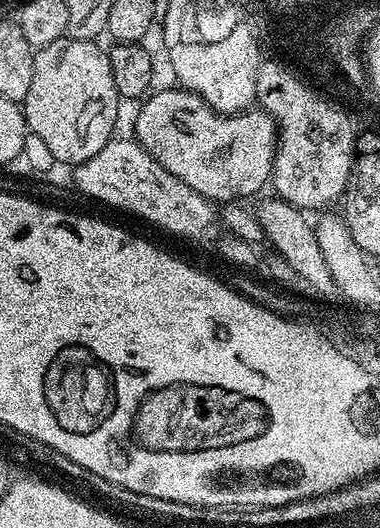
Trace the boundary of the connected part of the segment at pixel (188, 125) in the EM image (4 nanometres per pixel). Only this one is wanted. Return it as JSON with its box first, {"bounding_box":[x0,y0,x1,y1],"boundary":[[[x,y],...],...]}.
{"bounding_box":[134,89,278,205],"boundary":[[[160,89],[152,95],[149,94],[147,98],[139,104],[139,111],[137,113],[137,125],[135,129],[134,139],[144,147],[146,153],[154,157],[158,164],[164,166],[167,170],[178,177],[179,181],[184,181],[186,185],[190,185],[195,193],[200,193],[202,197],[211,200],[213,204],[221,205],[233,201],[248,201],[251,195],[259,196],[265,186],[269,186],[272,177],[272,166],[274,165],[274,157],[276,156],[276,145],[278,142],[278,132],[275,121],[268,116],[264,111],[259,109],[249,109],[246,111],[238,111],[235,115],[221,115],[201,95],[195,95],[192,91],[185,91],[183,89]]]}

